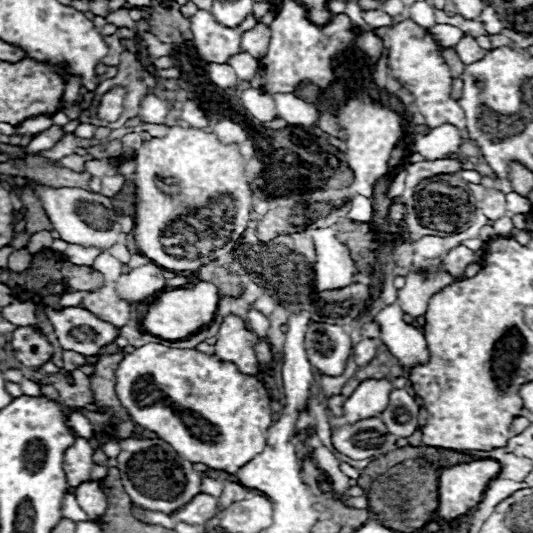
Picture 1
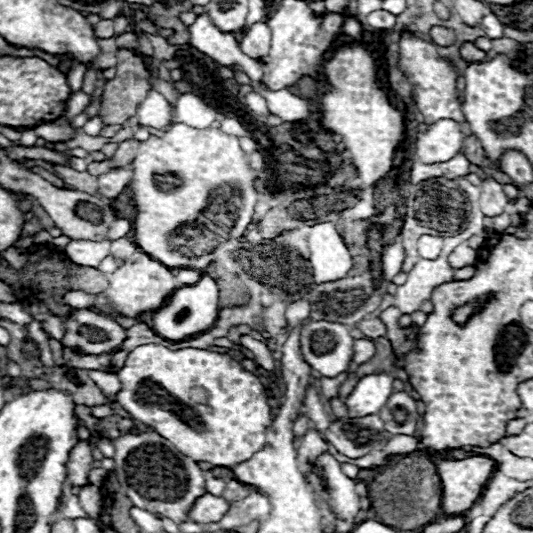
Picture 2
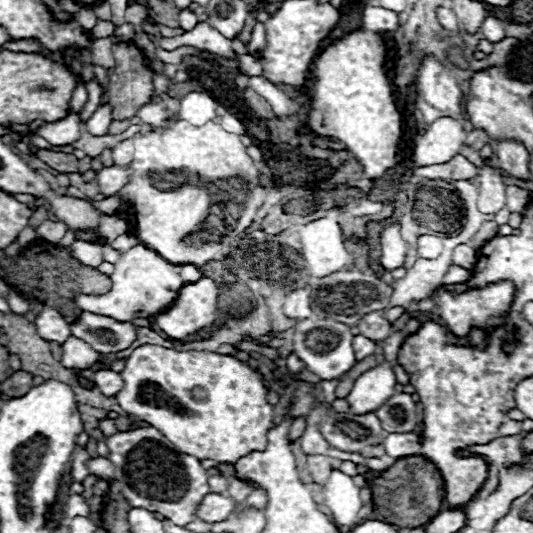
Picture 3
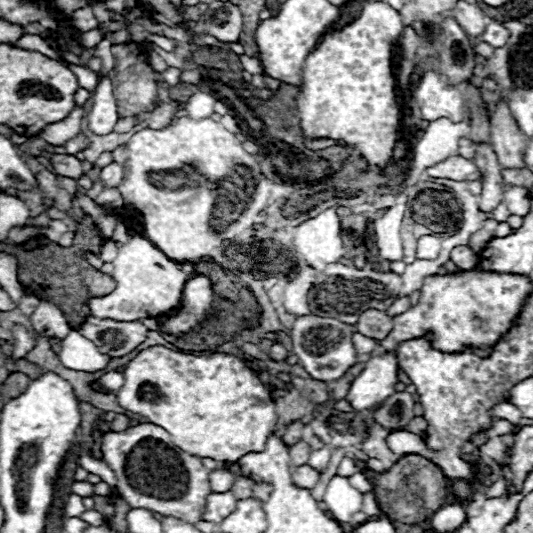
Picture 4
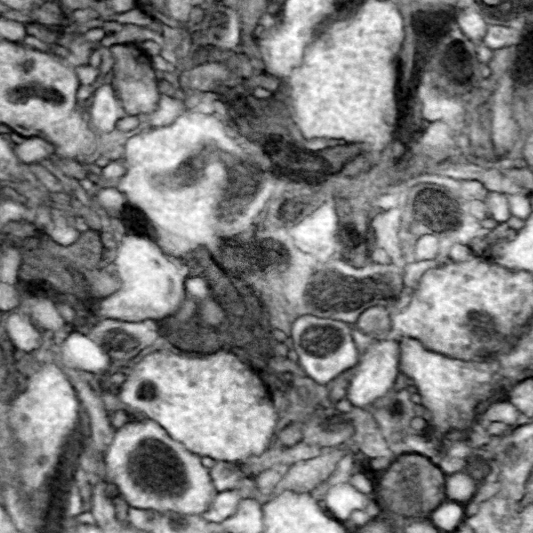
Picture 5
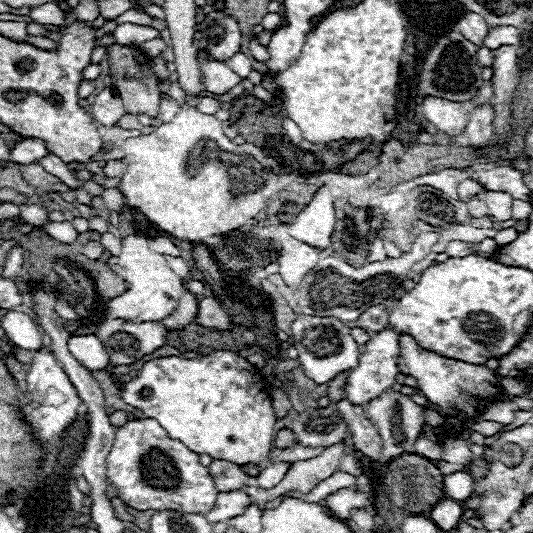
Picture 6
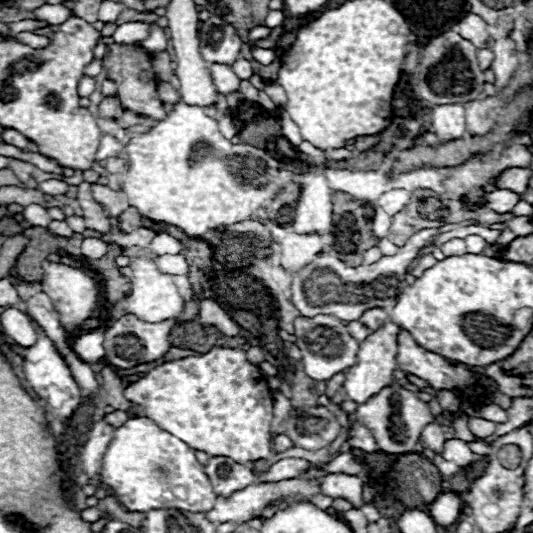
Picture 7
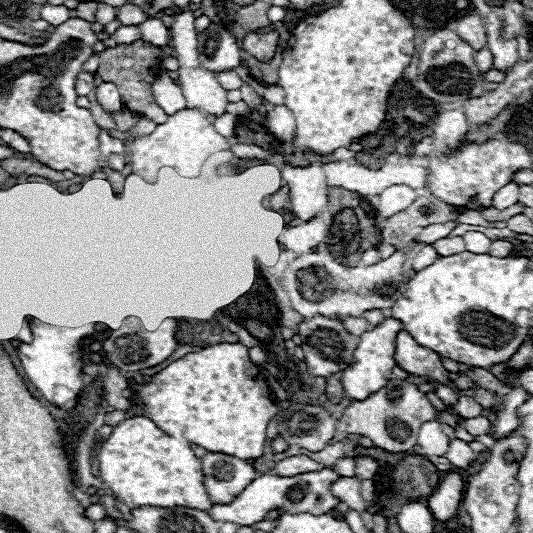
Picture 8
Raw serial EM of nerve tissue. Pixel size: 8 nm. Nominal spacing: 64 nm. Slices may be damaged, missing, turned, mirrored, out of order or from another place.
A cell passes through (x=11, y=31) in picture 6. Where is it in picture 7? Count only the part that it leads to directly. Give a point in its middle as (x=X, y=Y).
(x=23, y=26)

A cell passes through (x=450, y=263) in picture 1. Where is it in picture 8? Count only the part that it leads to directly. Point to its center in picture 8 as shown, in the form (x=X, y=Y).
(x=447, y=246)

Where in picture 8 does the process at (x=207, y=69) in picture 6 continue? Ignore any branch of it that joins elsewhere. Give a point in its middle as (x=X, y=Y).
(x=229, y=80)

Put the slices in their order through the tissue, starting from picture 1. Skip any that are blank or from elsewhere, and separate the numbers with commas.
1, 2, 3, 4, 5, 6, 7, 8

